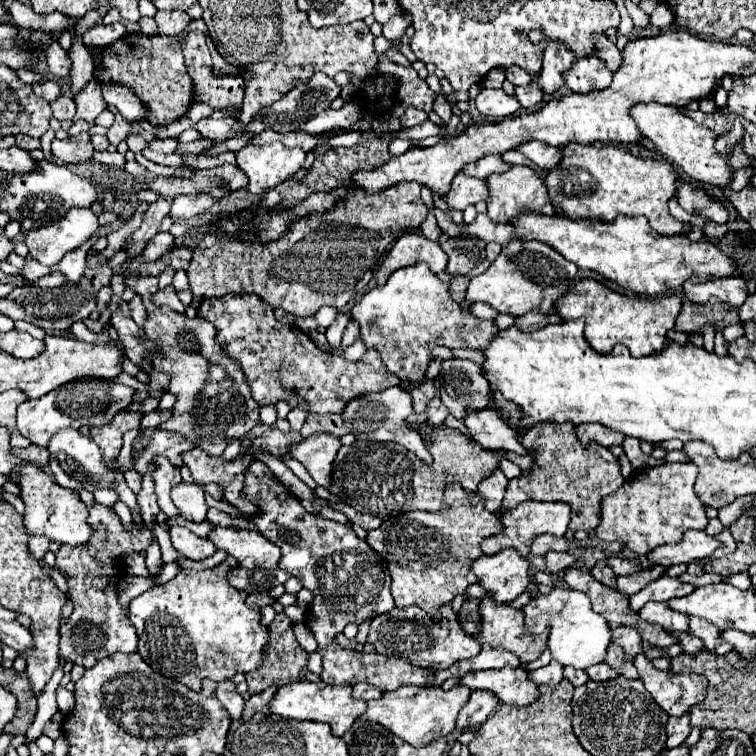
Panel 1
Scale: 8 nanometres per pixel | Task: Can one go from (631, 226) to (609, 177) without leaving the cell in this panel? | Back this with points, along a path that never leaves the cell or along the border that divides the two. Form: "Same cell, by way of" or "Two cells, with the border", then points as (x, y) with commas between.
Two cells, with the border (555, 214), (573, 220), (591, 219), (604, 223), (613, 223), (620, 215), (645, 217), (649, 221), (650, 227), (660, 235), (685, 234)

